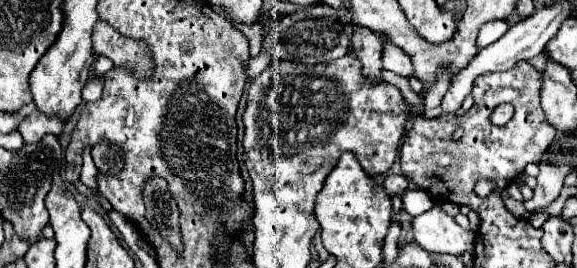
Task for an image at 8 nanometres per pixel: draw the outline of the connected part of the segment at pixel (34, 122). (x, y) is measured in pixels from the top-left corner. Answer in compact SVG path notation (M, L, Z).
M33 111L21 125L19 125L19 133L23 135L25 143L33 143L39 141L43 135L53 133L59 135L63 131L67 121L61 121L57 117L45 117L45 113L37 113Z

